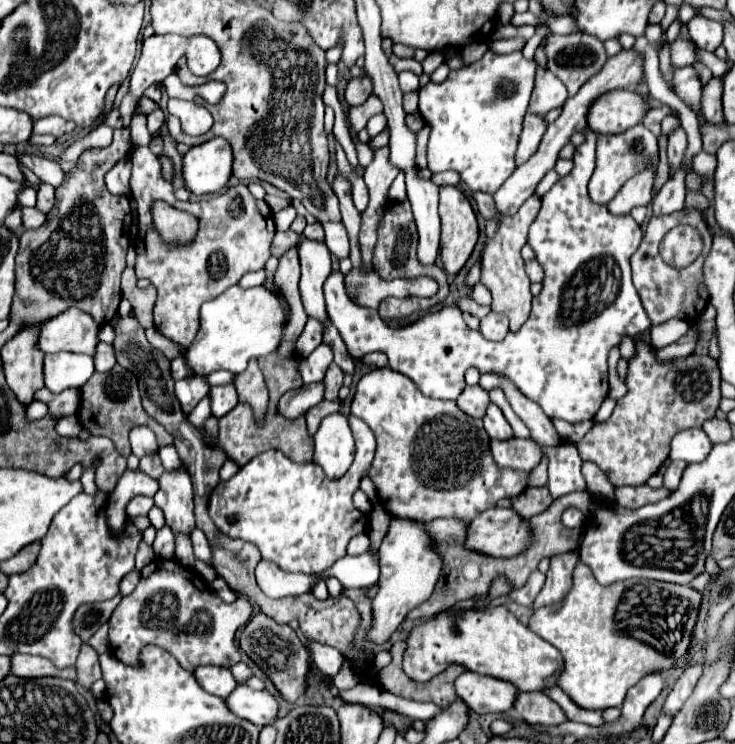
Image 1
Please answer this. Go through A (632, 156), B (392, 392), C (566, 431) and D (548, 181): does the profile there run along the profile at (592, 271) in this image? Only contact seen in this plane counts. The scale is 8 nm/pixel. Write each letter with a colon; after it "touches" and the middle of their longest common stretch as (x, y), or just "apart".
A: touches (591, 176)
B: touches (417, 386)
C: touches (571, 422)
D: touches (550, 187)

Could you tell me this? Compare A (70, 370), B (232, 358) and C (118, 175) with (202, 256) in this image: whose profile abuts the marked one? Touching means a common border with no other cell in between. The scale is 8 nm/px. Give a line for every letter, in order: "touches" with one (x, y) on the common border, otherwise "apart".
A: apart
B: touches (201, 308)
C: touches (130, 175)

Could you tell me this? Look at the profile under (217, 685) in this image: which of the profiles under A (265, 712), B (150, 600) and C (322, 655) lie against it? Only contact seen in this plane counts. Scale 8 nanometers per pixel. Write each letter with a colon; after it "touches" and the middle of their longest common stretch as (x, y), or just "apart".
A: touches (231, 692)
B: touches (211, 664)
C: apart

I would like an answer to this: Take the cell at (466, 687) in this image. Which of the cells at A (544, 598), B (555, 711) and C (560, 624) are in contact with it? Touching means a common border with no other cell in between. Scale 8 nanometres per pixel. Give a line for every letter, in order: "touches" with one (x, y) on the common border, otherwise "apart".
A: apart
B: touches (514, 703)
C: apart

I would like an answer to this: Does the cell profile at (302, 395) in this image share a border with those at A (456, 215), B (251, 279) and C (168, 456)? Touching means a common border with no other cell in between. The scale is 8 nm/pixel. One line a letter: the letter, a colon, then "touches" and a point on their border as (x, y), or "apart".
A: apart
B: apart
C: apart

